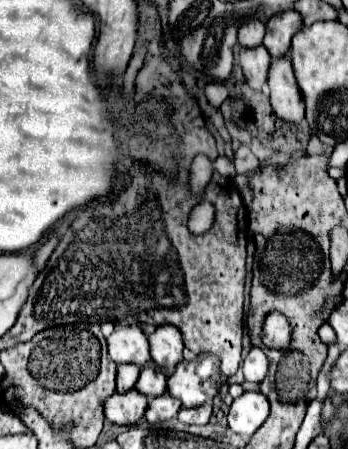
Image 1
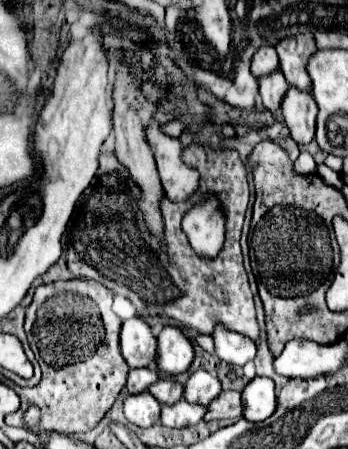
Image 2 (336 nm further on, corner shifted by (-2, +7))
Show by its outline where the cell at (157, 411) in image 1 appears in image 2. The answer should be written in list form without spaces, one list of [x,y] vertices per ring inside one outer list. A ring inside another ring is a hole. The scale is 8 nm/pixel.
[[[180,399],[172,405],[162,405],[162,425],[166,427],[190,427],[196,425],[206,413],[206,407],[188,403],[186,399]]]

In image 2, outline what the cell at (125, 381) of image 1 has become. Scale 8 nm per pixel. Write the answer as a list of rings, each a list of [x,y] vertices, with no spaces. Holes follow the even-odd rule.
[[[130,369],[126,389],[128,389],[128,393],[136,395],[136,393],[146,391],[148,385],[152,385],[152,381],[156,381],[156,379],[158,379],[158,373],[152,369]]]

